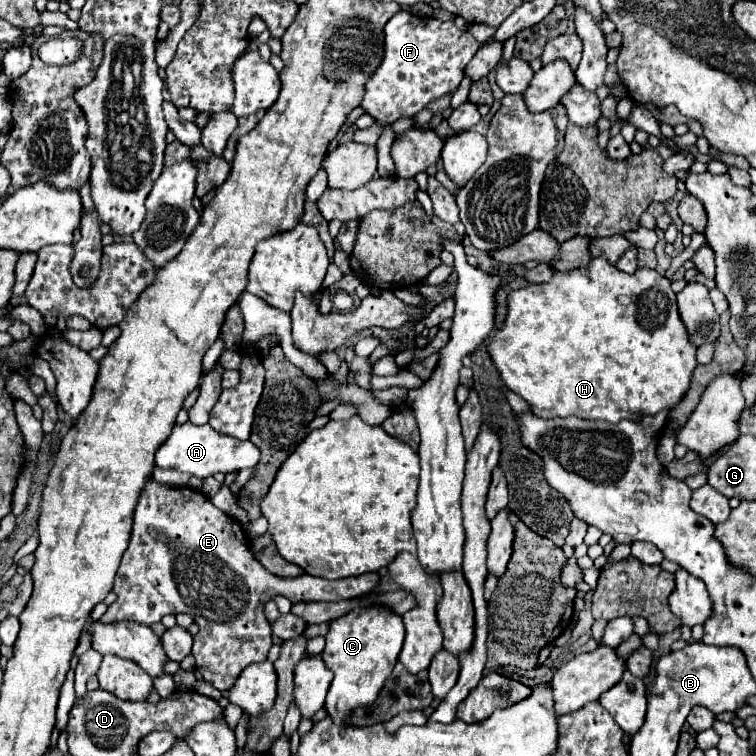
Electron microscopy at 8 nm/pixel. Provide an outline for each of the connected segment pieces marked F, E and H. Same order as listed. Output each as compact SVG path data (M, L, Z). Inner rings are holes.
M397 12L385 26L385 58L381 68L365 84L363 108L377 124L387 126L401 116L415 116L433 98L455 92L463 80L463 68L479 50L479 42L453 22L419 18L411 12Z
M149 480L139 494L137 508L133 512L129 546L121 558L121 566L115 576L113 592L117 594L117 600L107 608L103 622L135 620L139 624L151 626L159 622L165 614L185 612L193 616L195 624L201 628L193 642L197 670L203 674L203 680L213 684L217 690L229 690L245 666L253 662L263 662L267 658L271 626L267 624L263 608L269 600L273 600L275 596L285 596L291 602L339 602L369 594L377 586L377 580L379 576L373 572L345 580L325 580L309 574L301 574L297 578L279 578L267 572L249 552L247 536L241 524L215 508L209 498L187 486L171 488Z
M593 258L585 268L577 268L573 272L555 272L555 276L549 282L543 284L529 284L521 290L513 290L507 296L507 316L505 322L491 334L489 344L487 344L489 358L493 360L495 370L503 378L505 386L519 394L529 406L531 412L539 418L565 418L565 416L579 416L579 418L589 418L589 420L607 420L607 422L619 422L623 418L627 420L641 420L645 414L657 414L663 408L673 408L677 402L683 398L685 390L689 388L691 382L691 372L697 366L695 360L695 348L689 344L685 326L681 324L679 312L677 312L677 302L675 302L675 292L671 290L671 282L657 274L651 268L639 268L635 274L623 274L613 264L609 264L605 258Z

